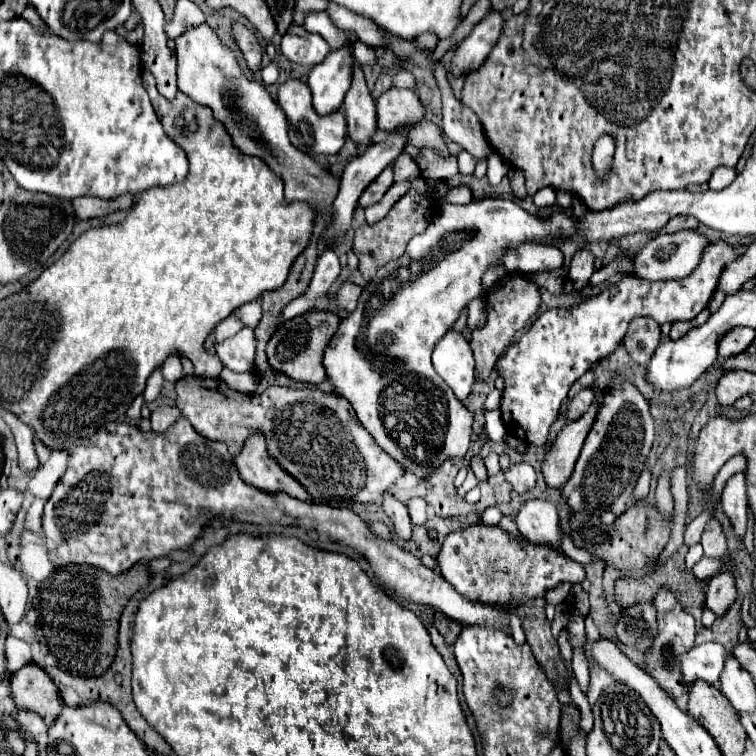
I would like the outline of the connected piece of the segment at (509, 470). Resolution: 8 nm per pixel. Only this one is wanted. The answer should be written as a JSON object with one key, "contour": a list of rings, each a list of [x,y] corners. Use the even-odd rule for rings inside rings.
{"contour":[[[501,458],[501,470],[505,474],[505,480],[513,486],[513,490],[519,494],[525,494],[529,488],[534,488],[537,474],[531,464],[527,462],[519,462],[519,464],[511,464],[505,458]]]}

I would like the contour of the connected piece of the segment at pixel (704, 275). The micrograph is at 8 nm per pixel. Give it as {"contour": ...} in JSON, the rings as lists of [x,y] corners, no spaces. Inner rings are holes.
{"contour":[[[717,240],[705,248],[695,272],[685,278],[651,282],[625,276],[621,282],[603,288],[597,296],[577,306],[543,312],[531,324],[531,328],[505,350],[495,368],[505,380],[501,416],[507,430],[527,444],[545,446],[549,428],[559,414],[561,402],[567,398],[569,388],[579,376],[583,376],[619,346],[633,318],[649,316],[657,324],[693,320],[713,298],[723,268],[737,256],[739,252],[735,246],[727,244],[725,240]]]}

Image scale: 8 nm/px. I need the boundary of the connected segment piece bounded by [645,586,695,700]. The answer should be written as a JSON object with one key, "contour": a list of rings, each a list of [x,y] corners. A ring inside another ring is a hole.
{"contour":[[[661,586],[657,596],[655,596],[655,606],[657,606],[657,620],[659,620],[659,634],[655,636],[653,640],[653,648],[647,650],[647,672],[661,684],[663,690],[667,690],[667,694],[675,700],[679,700],[687,690],[681,682],[681,674],[679,670],[673,668],[675,664],[675,658],[683,652],[687,652],[689,648],[693,648],[695,644],[695,620],[689,612],[685,612],[681,608],[681,604],[677,602],[675,594],[667,588],[667,586]]]}

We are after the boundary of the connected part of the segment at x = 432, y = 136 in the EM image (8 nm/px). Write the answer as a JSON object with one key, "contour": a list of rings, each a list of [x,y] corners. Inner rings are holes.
{"contour":[[[421,122],[421,124],[417,124],[415,128],[411,128],[411,130],[407,132],[407,138],[409,138],[409,144],[411,144],[411,146],[433,146],[433,148],[437,148],[441,154],[449,156],[449,150],[447,150],[447,146],[445,146],[445,142],[443,142],[443,138],[441,138],[439,128],[437,128],[435,124],[431,124],[431,122]]]}

